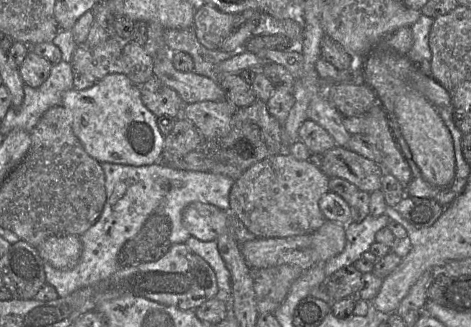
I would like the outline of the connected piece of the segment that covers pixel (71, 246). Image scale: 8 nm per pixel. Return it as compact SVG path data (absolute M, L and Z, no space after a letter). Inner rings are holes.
M61 235L46 238L37 248L41 258L60 270L73 268L82 253L80 235Z

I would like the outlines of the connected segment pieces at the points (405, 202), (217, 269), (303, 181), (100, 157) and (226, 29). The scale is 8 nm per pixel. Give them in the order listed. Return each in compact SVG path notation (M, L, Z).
M406 195L394 209L412 226L422 229L432 226L445 207L432 199Z
M190 236L186 246L202 257L214 270L221 294L231 294L230 273L219 253L217 240L201 241Z
M283 151L255 163L235 181L230 190L230 211L256 238L312 234L327 221L319 201L329 191L329 180L308 160L298 160Z
M123 73L107 74L87 89L70 89L62 96L62 105L72 116L72 130L85 151L98 162L132 166L158 163L165 136L157 125L157 116L142 102L140 86Z
M204 3L195 10L194 31L198 41L208 49L221 48L233 26L235 15L220 11L215 6Z

